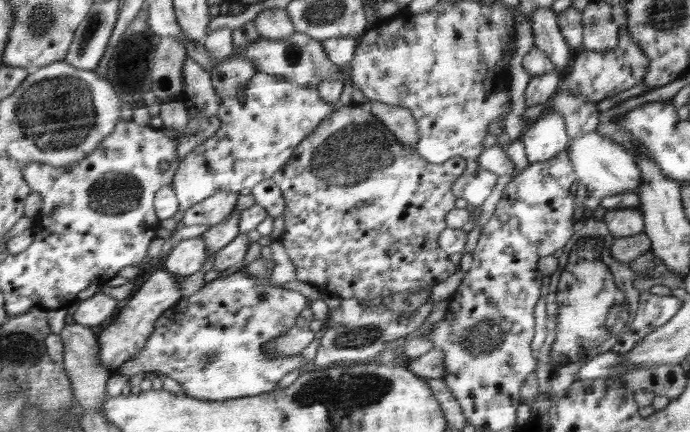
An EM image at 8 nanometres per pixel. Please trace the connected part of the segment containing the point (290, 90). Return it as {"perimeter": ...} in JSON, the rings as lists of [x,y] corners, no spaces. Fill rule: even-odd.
{"perimeter":[[[257,72],[242,90],[220,98],[216,113],[220,128],[201,144],[201,148],[196,147],[183,160],[173,184],[181,210],[188,212],[214,192],[239,193],[244,188],[252,189],[271,179],[290,160],[292,150],[341,105],[324,101],[316,87],[306,87],[278,75]]]}

